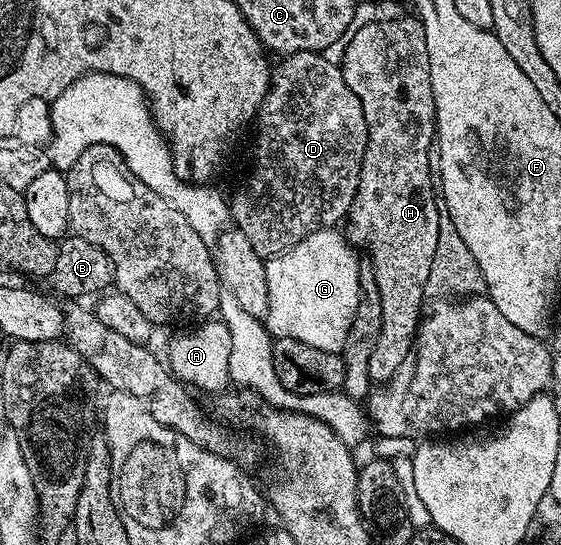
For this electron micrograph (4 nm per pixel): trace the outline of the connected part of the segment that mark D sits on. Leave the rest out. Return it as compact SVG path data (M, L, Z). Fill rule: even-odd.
M297 52L286 55L280 62L283 63L272 69L271 82L267 85L267 94L263 98L258 115L253 122L253 127L255 126L255 151L251 154L251 171L248 172L243 186L237 187L235 195L230 195L229 198L234 225L245 232L249 244L253 244L253 252L257 252L257 256L261 256L264 260L284 254L286 250L296 246L299 241L311 233L334 227L337 224L334 222L342 223L346 219L359 187L361 164L367 147L367 125L365 124L365 112L361 112L361 100L357 100L357 96L353 96L353 88L349 88L349 84L345 84L342 69L328 62L326 53Z

